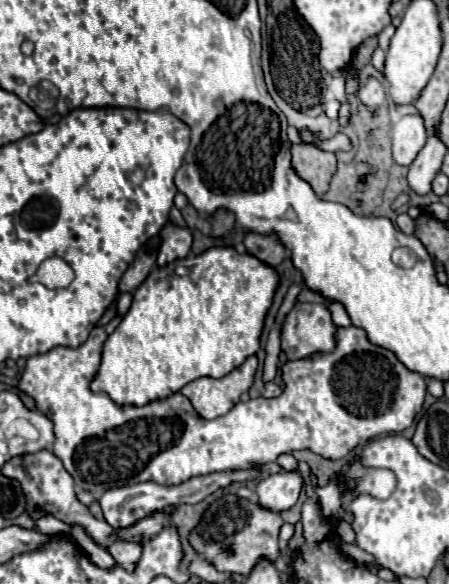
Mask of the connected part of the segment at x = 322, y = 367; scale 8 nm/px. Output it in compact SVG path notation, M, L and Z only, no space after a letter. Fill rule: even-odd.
M113 318L107 326L93 328L89 338L79 348L57 346L47 354L31 356L27 360L23 376L19 378L19 390L31 396L37 408L45 412L47 418L53 422L53 454L63 462L75 484L95 494L97 498L111 488L137 482L151 480L161 486L177 486L193 476L261 466L267 462L275 462L285 452L303 448L309 448L331 460L345 458L353 448L365 444L375 436L409 428L413 424L413 418L419 414L427 394L425 378L421 378L419 374L409 374L409 370L405 370L405 366L397 362L395 354L373 346L361 328L349 326L337 330L337 350L333 354L282 365L285 390L279 398L257 398L239 402L225 416L215 420L203 420L181 392L171 394L161 402L151 402L149 406L121 408L107 394L95 394L89 388L89 382L93 380L93 374L97 372L97 366L101 362L103 342L109 332L115 330L119 320L121 318ZM115 428L117 438L111 438L109 432L115 432Z

